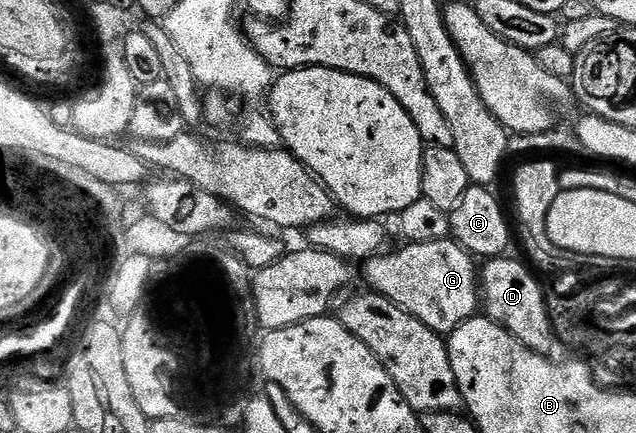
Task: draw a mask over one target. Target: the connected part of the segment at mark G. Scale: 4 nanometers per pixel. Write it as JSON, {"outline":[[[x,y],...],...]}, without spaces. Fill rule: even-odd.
{"outline":[[[452,239],[403,245],[401,251],[393,255],[383,253],[376,257],[370,257],[364,264],[365,277],[370,284],[369,287],[376,294],[394,302],[403,311],[415,315],[415,319],[419,319],[424,325],[442,335],[454,333],[464,321],[478,316],[479,265],[473,254]]]}

